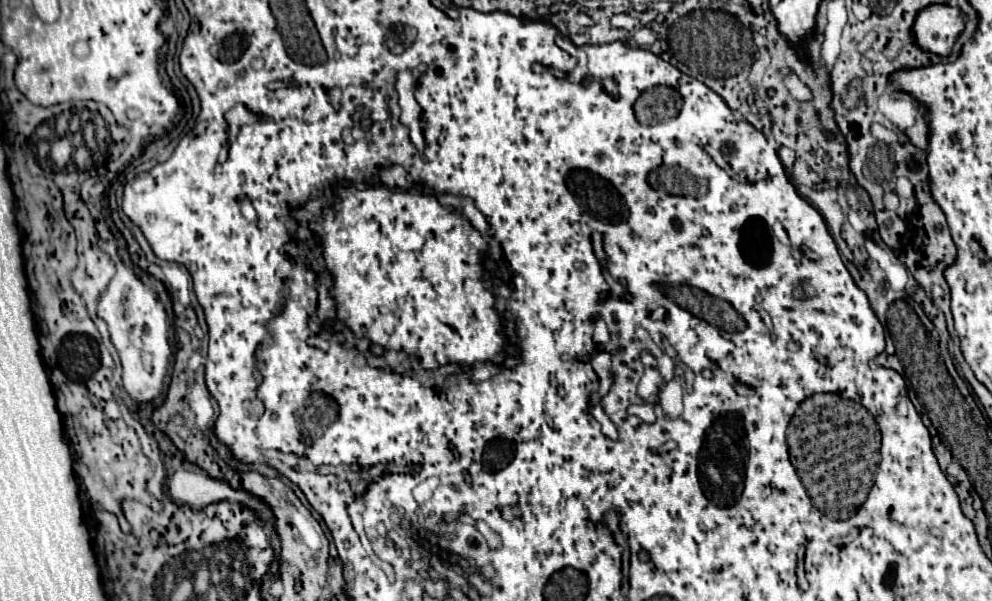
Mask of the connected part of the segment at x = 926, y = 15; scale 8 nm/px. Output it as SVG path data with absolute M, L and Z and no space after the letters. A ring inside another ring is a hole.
M930 5L918 13L914 23L916 43L936 55L948 55L962 29L962 13L950 5Z

